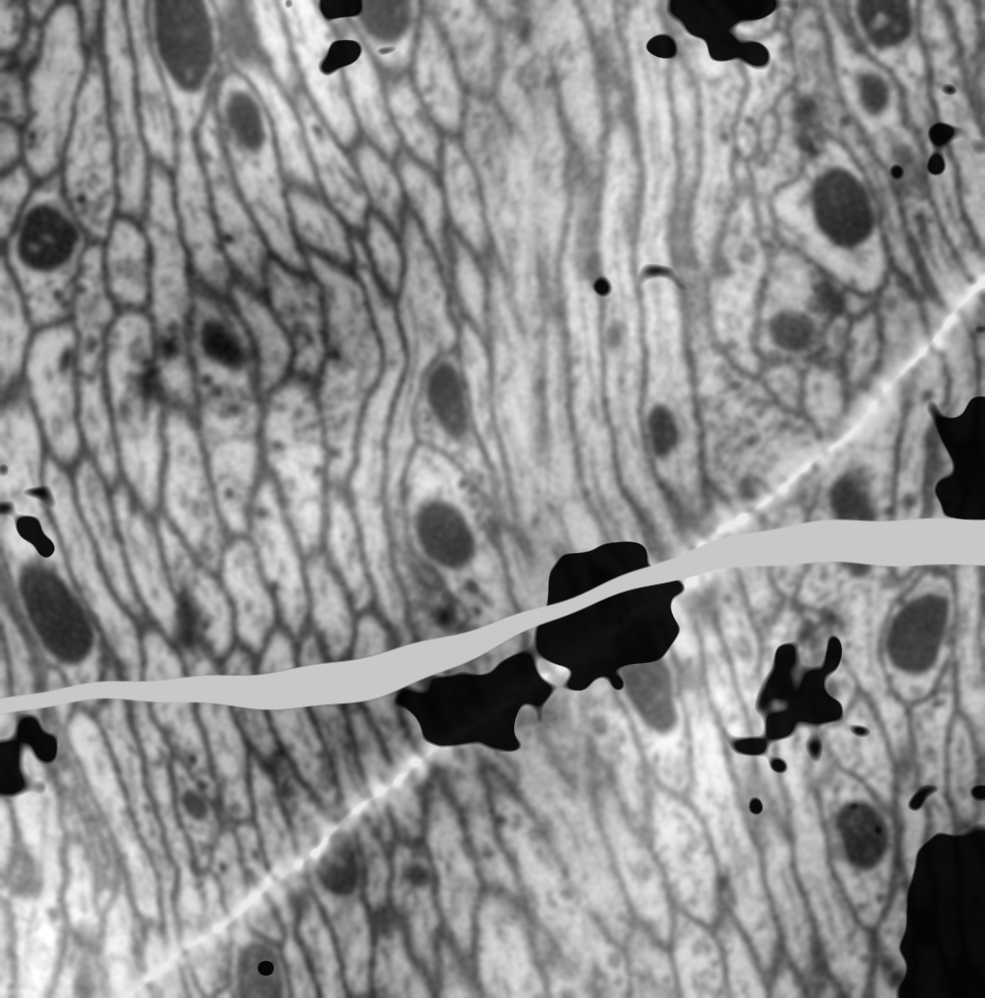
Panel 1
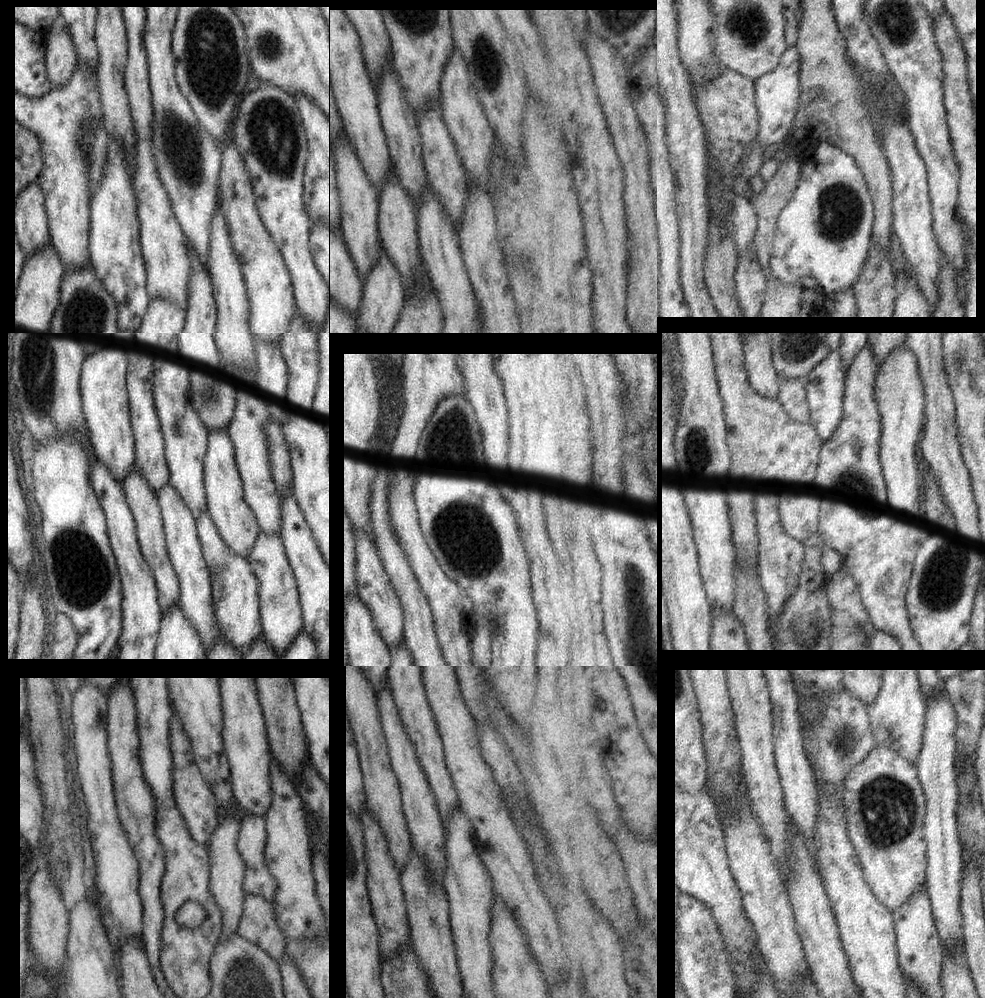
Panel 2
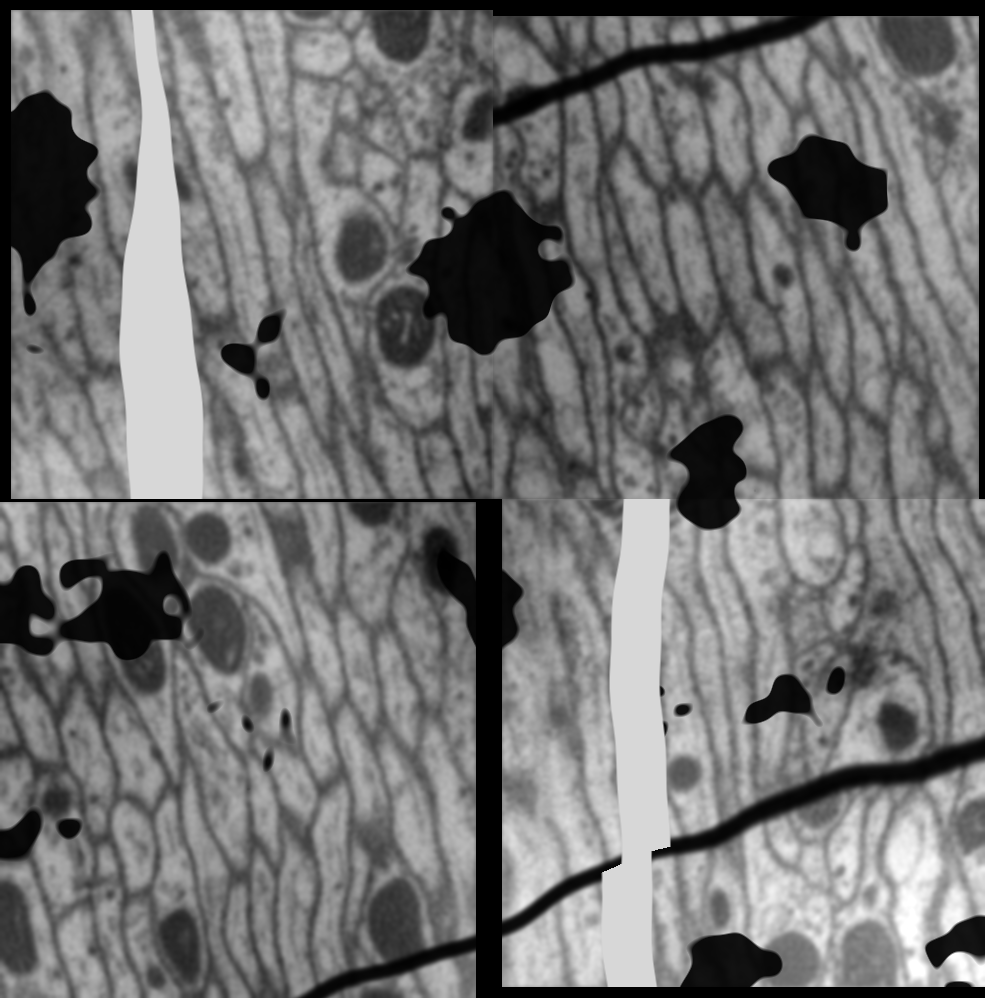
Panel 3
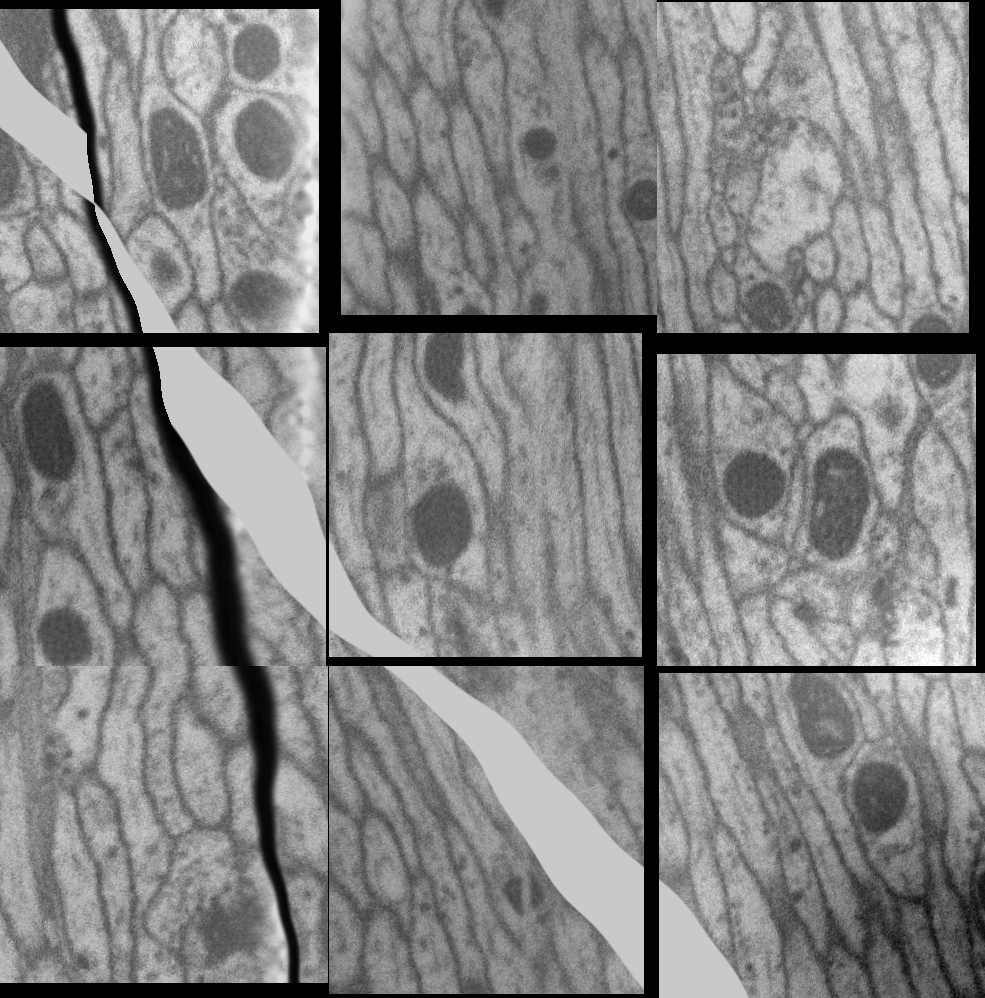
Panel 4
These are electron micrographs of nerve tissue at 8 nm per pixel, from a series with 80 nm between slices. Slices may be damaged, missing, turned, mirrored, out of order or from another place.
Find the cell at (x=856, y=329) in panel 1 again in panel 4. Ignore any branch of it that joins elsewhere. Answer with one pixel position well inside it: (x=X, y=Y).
(x=821, y=260)

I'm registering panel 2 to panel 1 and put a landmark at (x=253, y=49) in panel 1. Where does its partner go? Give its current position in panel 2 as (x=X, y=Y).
(x=286, y=52)

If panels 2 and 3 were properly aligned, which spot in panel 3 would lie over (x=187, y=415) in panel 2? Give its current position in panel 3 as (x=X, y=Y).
(x=159, y=960)

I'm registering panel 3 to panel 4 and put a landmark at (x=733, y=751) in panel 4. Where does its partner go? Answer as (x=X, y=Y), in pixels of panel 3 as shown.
(x=262, y=273)

